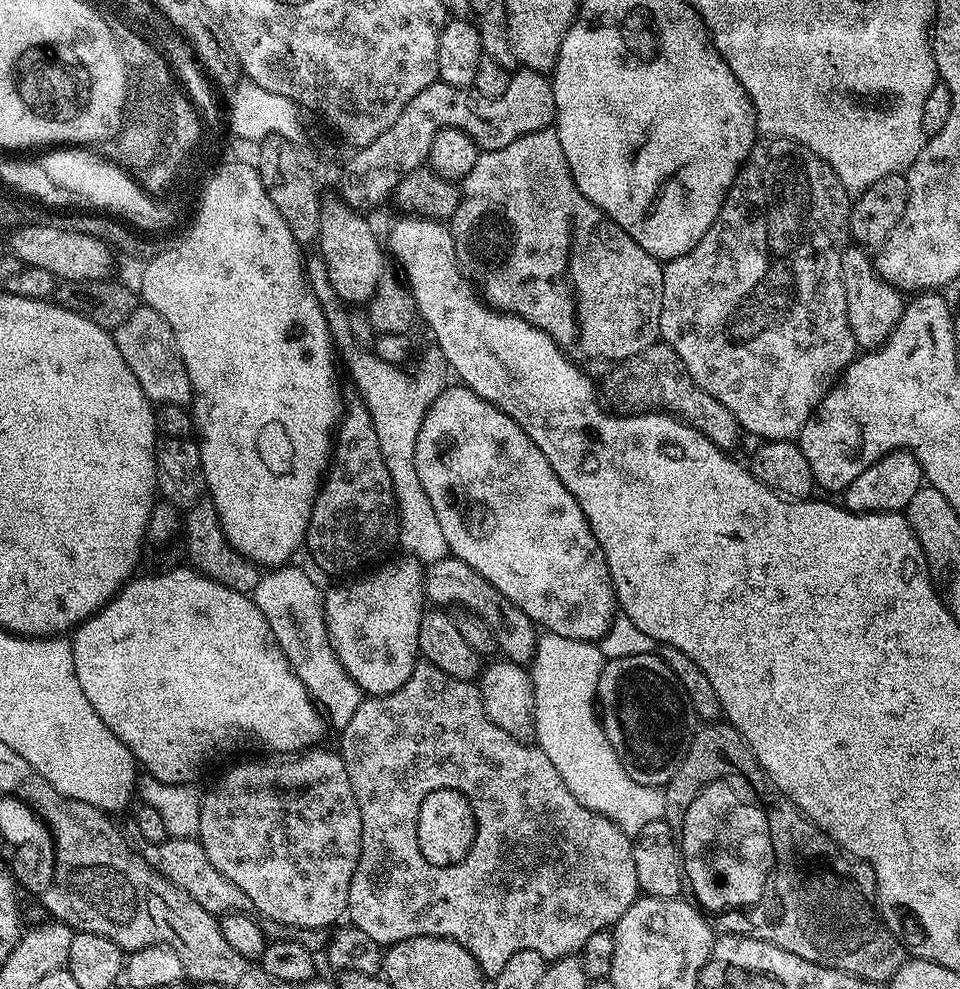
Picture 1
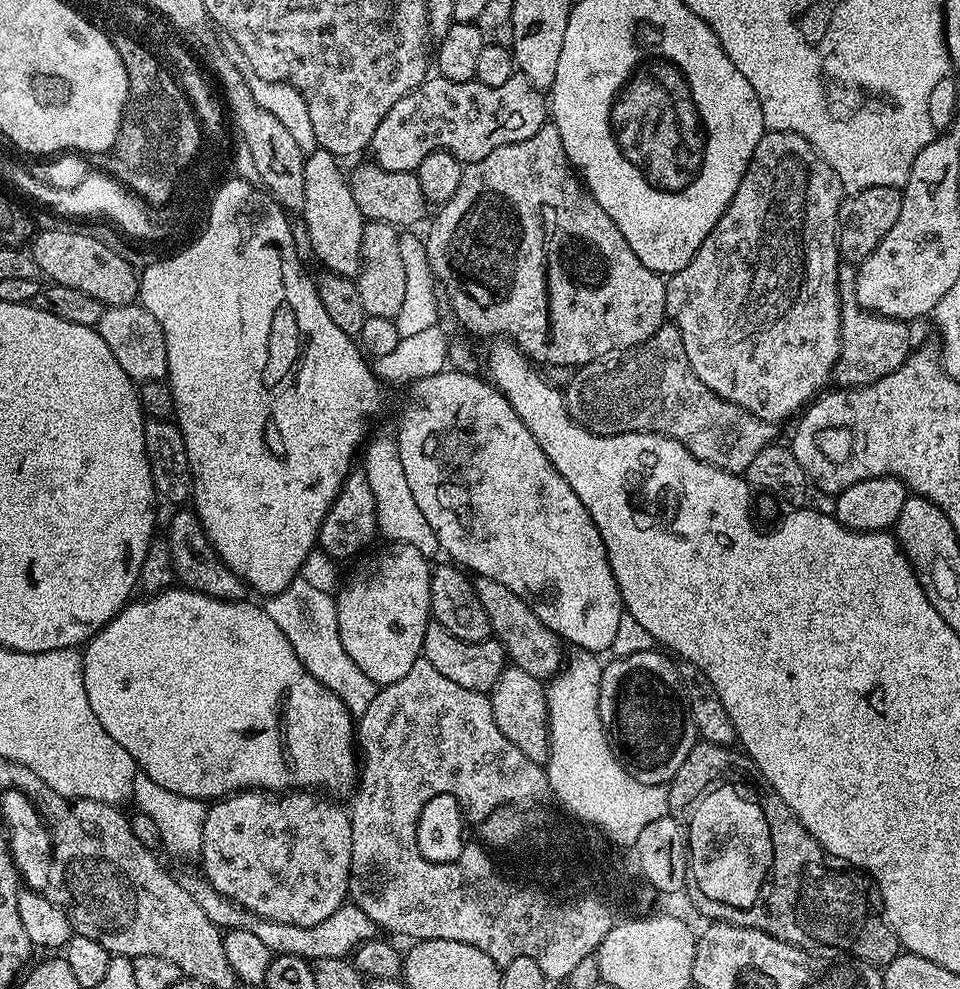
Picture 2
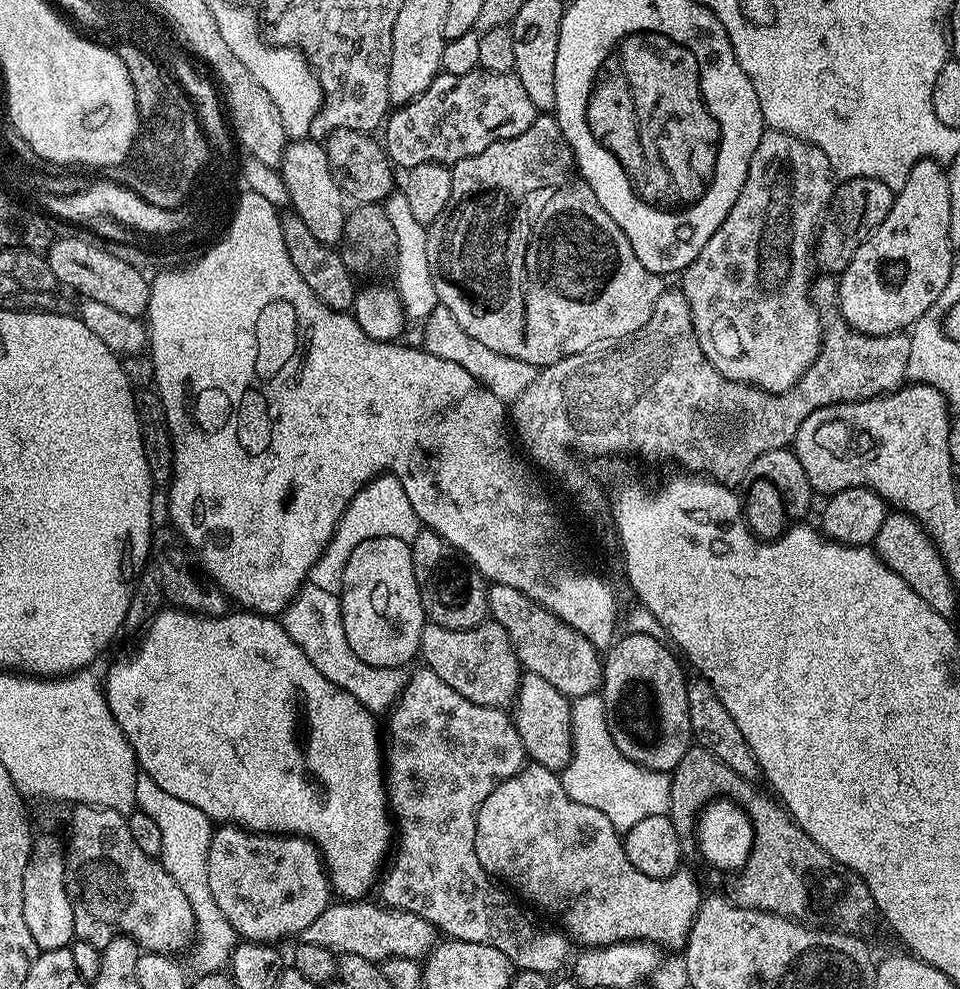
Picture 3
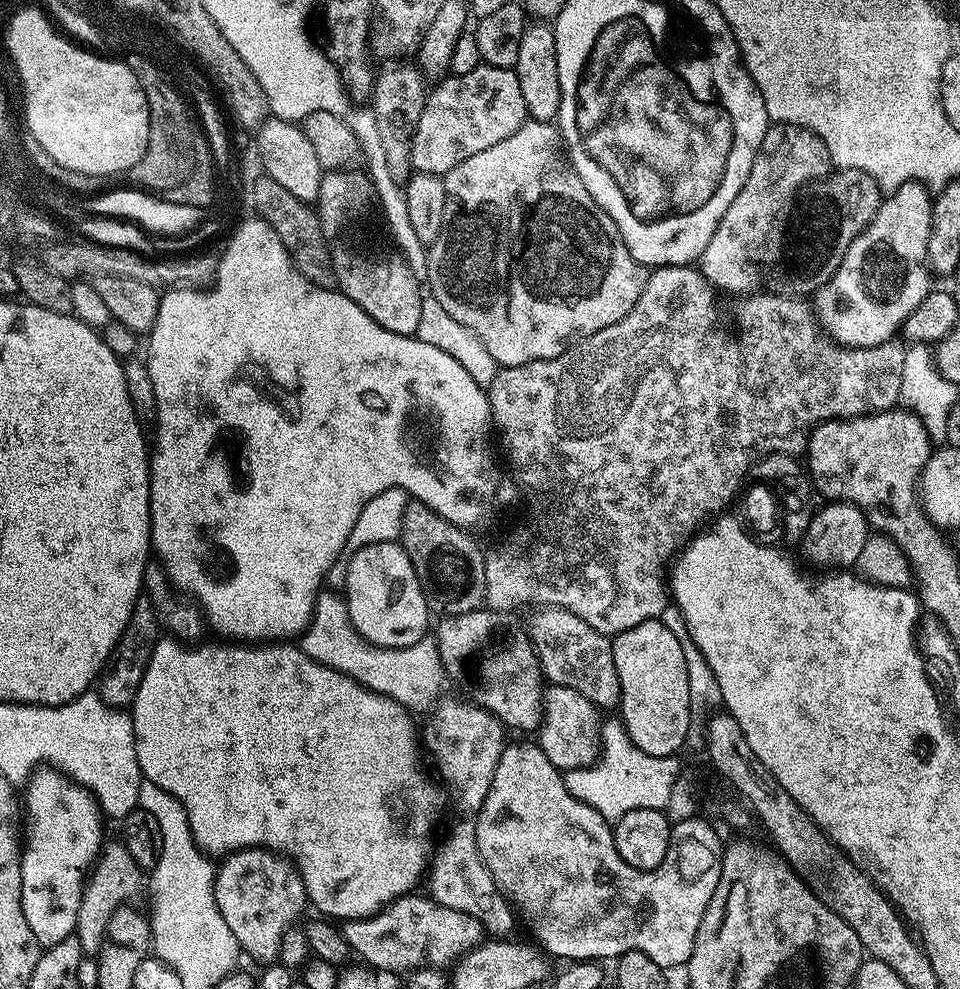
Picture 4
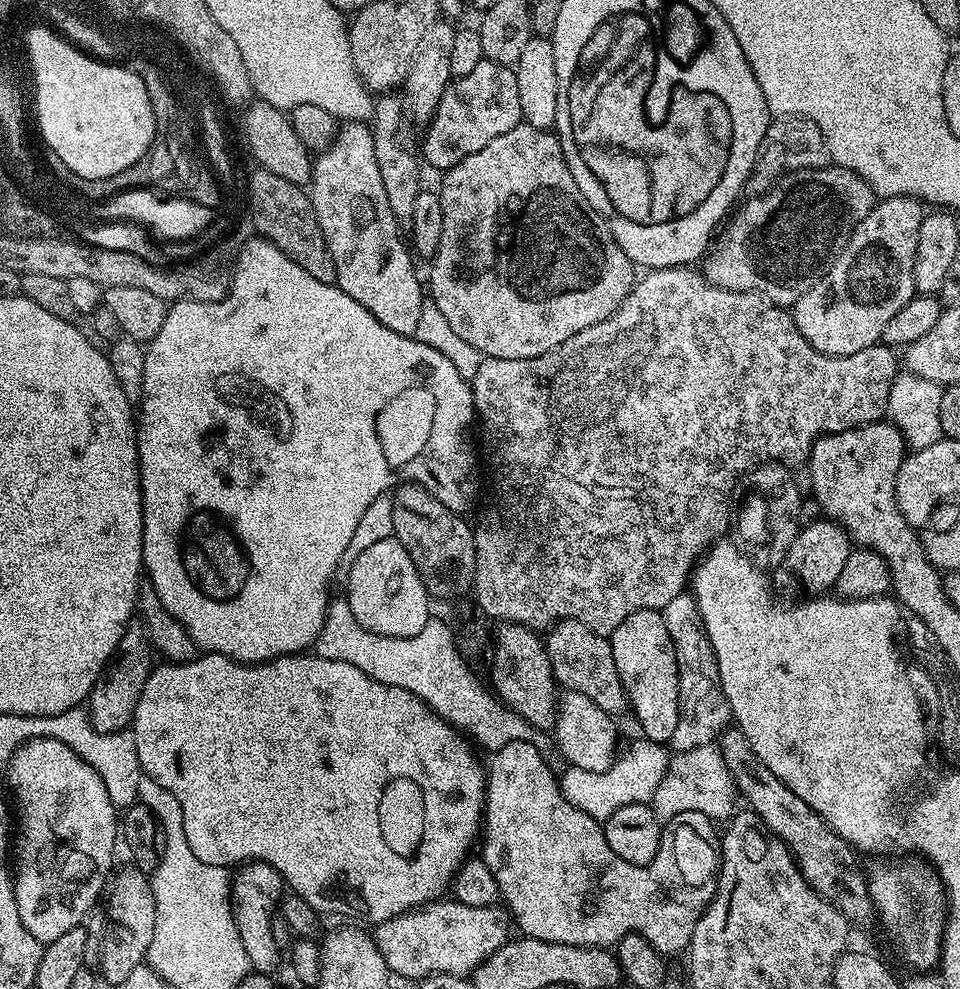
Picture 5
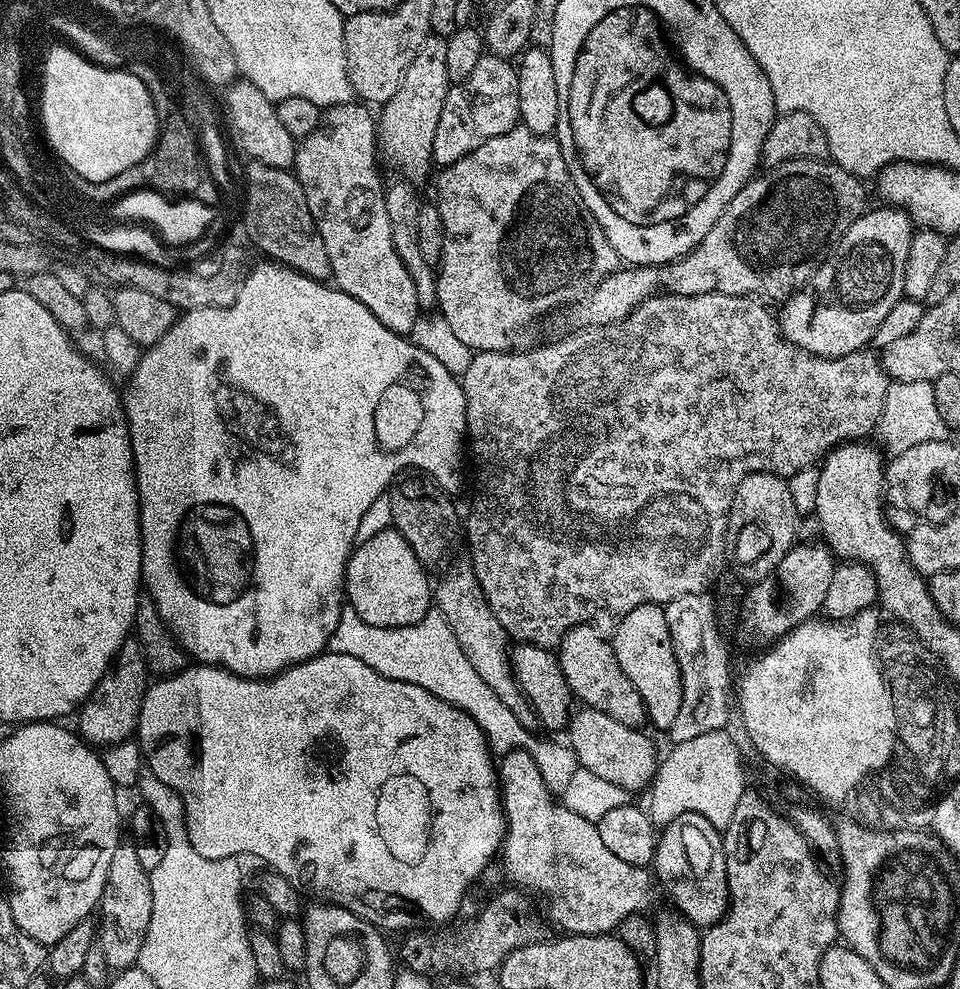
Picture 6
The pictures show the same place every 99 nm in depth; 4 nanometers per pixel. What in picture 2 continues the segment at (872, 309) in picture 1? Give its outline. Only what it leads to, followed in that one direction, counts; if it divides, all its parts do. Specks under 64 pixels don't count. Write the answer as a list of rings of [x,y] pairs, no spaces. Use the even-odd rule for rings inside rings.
[[[842,262],[838,266],[838,294],[840,295],[840,353],[836,359],[834,380],[841,389],[859,388],[862,384],[872,384],[886,374],[894,374],[898,366],[914,351],[912,332],[903,320],[880,316],[866,310],[856,297],[857,265]]]

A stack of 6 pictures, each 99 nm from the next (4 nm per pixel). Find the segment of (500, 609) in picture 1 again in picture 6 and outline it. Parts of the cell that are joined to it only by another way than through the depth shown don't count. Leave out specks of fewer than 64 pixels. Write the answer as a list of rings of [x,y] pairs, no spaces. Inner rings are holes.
[[[580,624],[568,631],[558,645],[562,674],[566,674],[572,695],[583,707],[610,714],[610,718],[614,718],[614,722],[622,722],[622,726],[643,729],[648,711],[642,702],[642,694],[634,690],[634,682],[630,682],[630,678],[626,678],[626,670],[618,666],[611,639],[604,637],[603,640],[594,629],[592,624]]]

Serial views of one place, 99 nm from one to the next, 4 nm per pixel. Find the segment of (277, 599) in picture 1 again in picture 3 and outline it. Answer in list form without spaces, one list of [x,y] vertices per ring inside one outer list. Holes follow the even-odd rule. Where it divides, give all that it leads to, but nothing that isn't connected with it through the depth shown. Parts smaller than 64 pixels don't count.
[[[305,583],[296,597],[282,613],[282,623],[286,634],[294,638],[298,650],[310,658],[314,670],[322,674],[334,686],[346,690],[346,694],[354,694],[366,710],[374,714],[384,714],[400,699],[404,693],[406,672],[404,668],[379,668],[370,666],[350,650],[350,642],[346,642],[346,630],[342,626],[342,610],[340,597],[326,594],[326,590],[318,590],[318,586]]]

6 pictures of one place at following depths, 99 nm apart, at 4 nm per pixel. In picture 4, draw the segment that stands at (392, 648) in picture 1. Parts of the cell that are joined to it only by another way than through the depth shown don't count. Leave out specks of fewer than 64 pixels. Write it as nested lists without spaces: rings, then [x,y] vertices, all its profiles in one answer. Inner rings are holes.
[[[391,540],[378,542],[370,546],[362,546],[352,556],[347,557],[344,573],[342,595],[348,601],[348,613],[354,630],[362,639],[379,648],[401,648],[414,646],[414,642],[425,639],[430,613],[423,597],[422,586],[419,585],[418,575],[414,572],[410,558],[402,544]]]

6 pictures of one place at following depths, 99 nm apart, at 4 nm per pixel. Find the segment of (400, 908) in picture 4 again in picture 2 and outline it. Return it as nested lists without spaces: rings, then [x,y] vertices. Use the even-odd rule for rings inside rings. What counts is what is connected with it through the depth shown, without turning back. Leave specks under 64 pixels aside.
[[[196,872],[175,873],[178,886],[198,902],[202,914],[214,922],[214,926],[221,930],[233,928],[234,930],[250,930],[259,940],[266,945],[273,956],[297,956],[309,962],[315,962],[322,958],[348,958],[355,953],[356,947],[364,940],[375,940],[378,936],[378,929],[358,906],[351,902],[345,902],[341,908],[334,910],[330,918],[323,922],[317,922],[314,926],[294,926],[294,922],[274,922],[246,910],[241,904],[235,904],[230,898],[218,894],[214,886],[208,881],[208,877]]]

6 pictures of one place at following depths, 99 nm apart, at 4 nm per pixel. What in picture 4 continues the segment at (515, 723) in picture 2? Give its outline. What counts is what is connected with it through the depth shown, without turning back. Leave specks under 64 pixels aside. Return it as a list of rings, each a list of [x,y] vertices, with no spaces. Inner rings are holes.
[[[548,684],[544,689],[544,718],[540,721],[538,729],[538,743],[542,754],[554,762],[554,766],[561,772],[573,772],[579,768],[589,768],[595,764],[600,755],[600,733],[598,723],[596,724],[598,709],[595,704],[591,704],[578,690],[570,690],[570,686],[558,686]]]

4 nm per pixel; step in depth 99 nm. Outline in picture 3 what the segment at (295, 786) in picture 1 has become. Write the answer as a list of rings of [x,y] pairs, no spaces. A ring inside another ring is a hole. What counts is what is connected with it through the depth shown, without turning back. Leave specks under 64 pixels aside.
[[[231,822],[217,827],[212,833],[212,841],[208,851],[208,877],[210,878],[210,894],[214,894],[214,902],[218,902],[218,910],[222,910],[222,914],[226,914],[226,922],[230,922],[230,926],[236,931],[237,937],[241,941],[253,944],[272,944],[273,942],[280,942],[276,940],[286,939],[287,936],[292,936],[292,938],[299,937],[300,932],[306,930],[306,926],[310,926],[310,922],[314,922],[314,918],[318,918],[318,914],[322,914],[322,910],[328,908],[334,896],[332,885],[328,882],[328,870],[324,867],[320,850],[307,836],[250,832],[247,828],[238,828]]]

